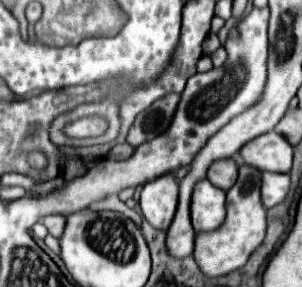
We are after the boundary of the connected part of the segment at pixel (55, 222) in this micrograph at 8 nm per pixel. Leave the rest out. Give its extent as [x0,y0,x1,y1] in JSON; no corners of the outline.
[40,215,66,237]

